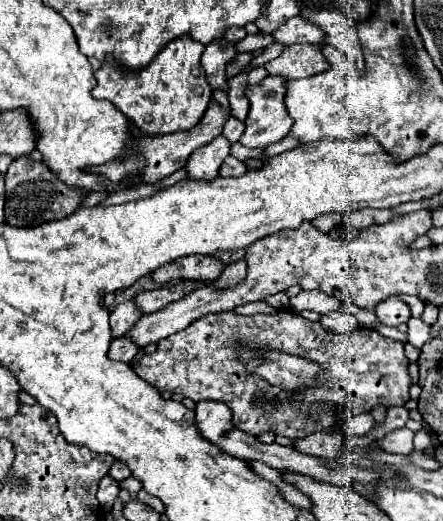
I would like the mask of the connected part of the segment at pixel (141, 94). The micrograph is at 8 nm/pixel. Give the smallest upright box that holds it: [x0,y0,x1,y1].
[92,35,212,135]

